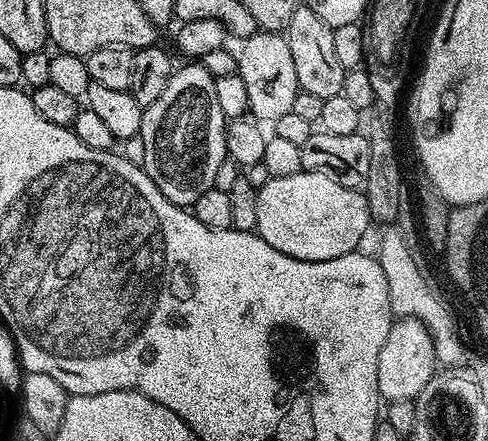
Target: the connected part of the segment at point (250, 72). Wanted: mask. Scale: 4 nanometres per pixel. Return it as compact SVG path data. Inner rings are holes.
M257 30L240 44L243 45L237 49L237 71L241 82L245 82L246 93L249 94L248 113L259 122L273 122L284 114L289 114L301 89L286 35Z

